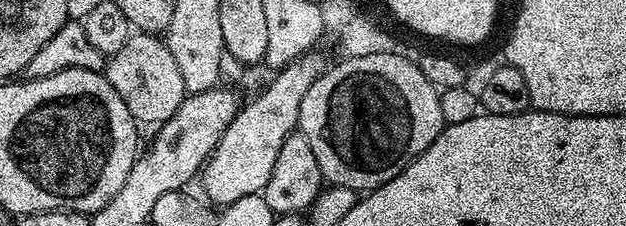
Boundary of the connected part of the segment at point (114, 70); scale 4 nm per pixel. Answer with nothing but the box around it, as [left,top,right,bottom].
[106,31,186,125]

